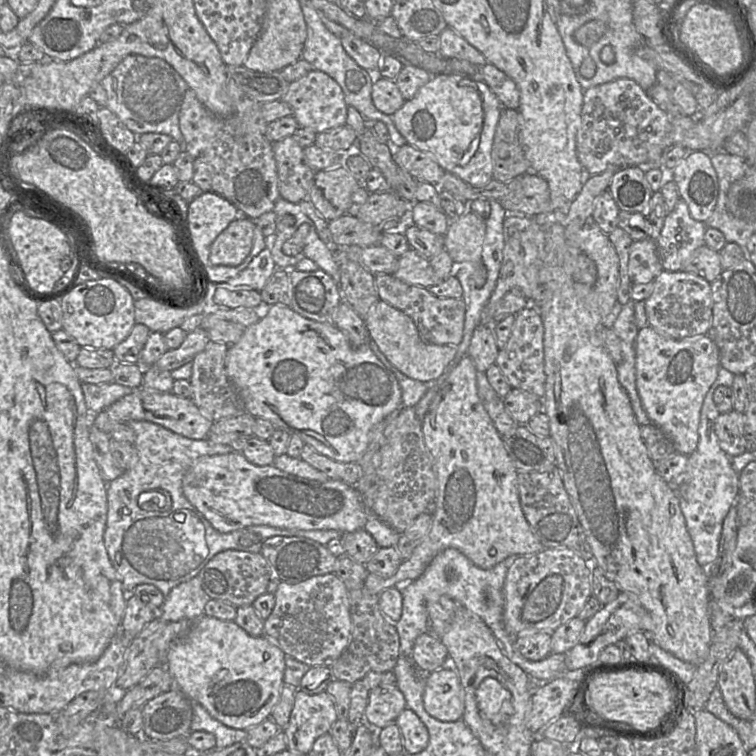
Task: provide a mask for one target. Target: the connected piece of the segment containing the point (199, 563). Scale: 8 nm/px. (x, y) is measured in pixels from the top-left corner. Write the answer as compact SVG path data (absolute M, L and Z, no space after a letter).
M130 421L128 425L135 433L135 462L120 477L107 483L108 512L104 533L109 559L125 592L133 593L140 584L153 584L167 596L175 586L196 577L216 554L225 550L260 554L263 543L271 537L305 537L325 545L343 534L337 530L288 530L267 525L253 525L230 533L217 531L183 494L183 478L200 457L229 454L235 450L230 445L186 438L148 421Z

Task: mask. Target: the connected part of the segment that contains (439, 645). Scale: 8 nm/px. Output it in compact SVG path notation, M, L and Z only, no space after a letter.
M431 632L421 634L415 640L411 660L421 670L433 672L442 668L454 668L448 657L447 647Z

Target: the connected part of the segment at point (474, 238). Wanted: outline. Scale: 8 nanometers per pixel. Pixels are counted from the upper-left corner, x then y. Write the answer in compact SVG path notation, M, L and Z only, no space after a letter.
M473 213L451 217L449 227L444 234L445 251L454 262L476 262L479 266L475 269L475 281L477 287L481 288L487 278L487 269L482 263L483 242L486 235L486 221Z

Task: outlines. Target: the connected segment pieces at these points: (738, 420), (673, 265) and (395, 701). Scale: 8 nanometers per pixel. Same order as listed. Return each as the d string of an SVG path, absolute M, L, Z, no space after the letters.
M731 411L720 414L714 423L720 448L729 456L738 456L746 451L744 438L745 416L743 412Z
M679 200L665 217L655 239L657 253L664 271L679 272L696 249L704 245L707 226L693 219L687 205Z
M379 685L369 690L363 723L381 729L395 723L405 708L405 697L397 686Z

